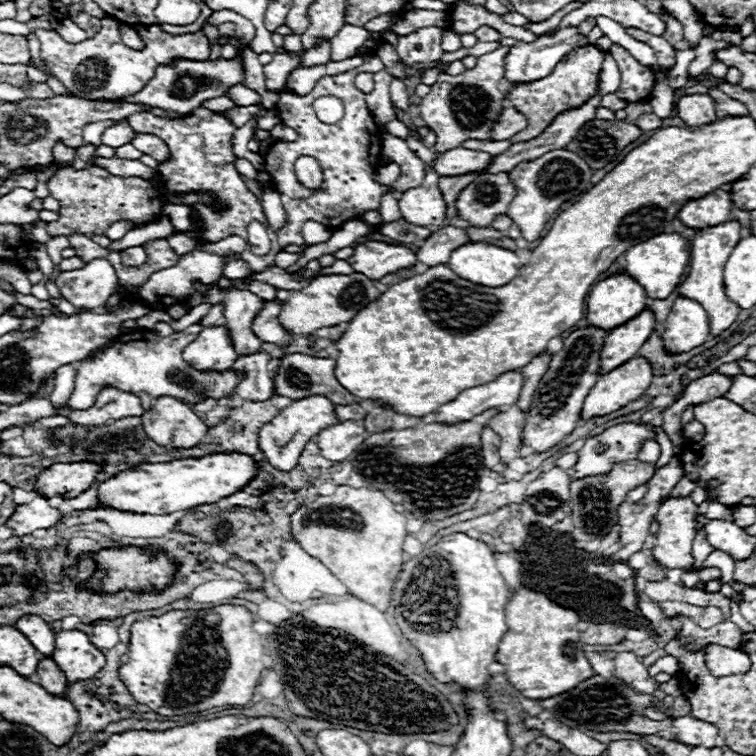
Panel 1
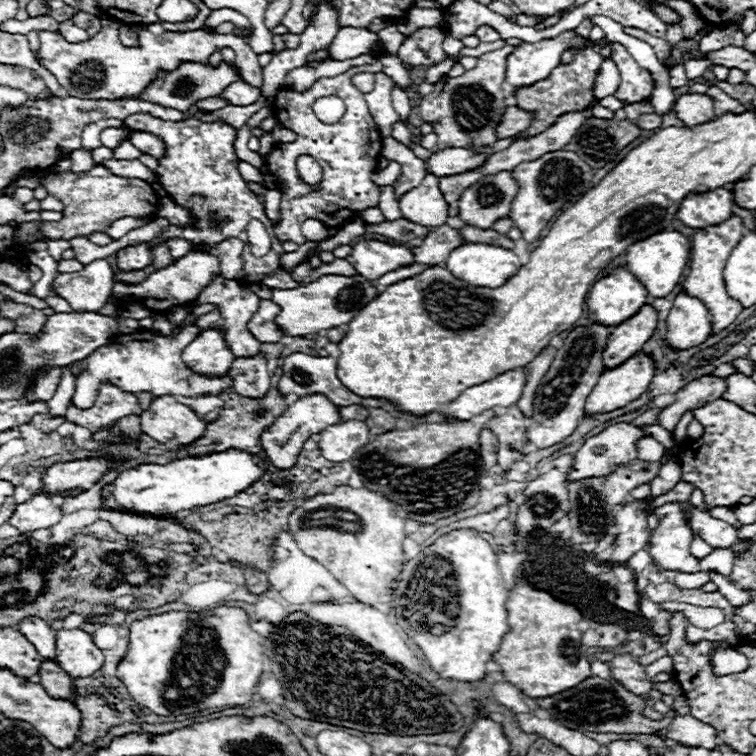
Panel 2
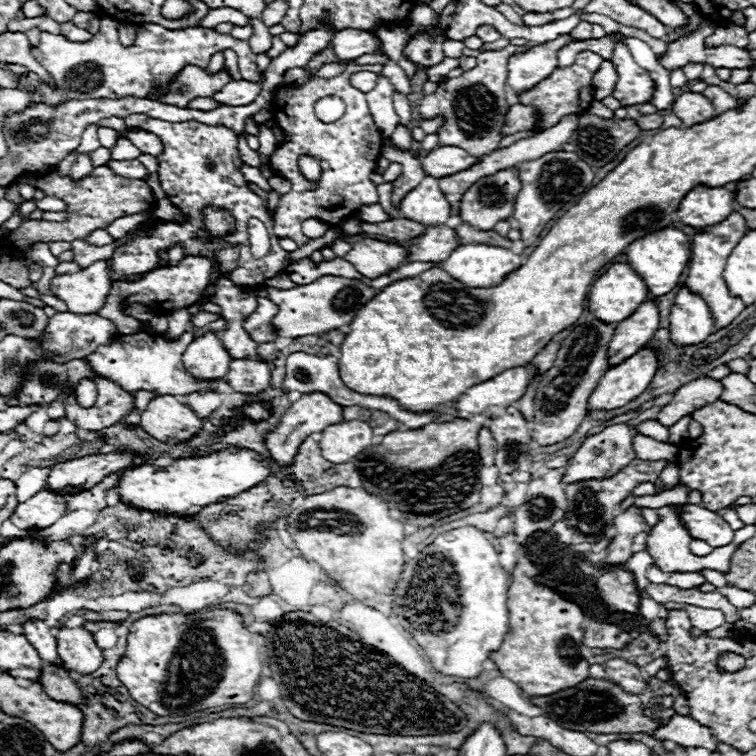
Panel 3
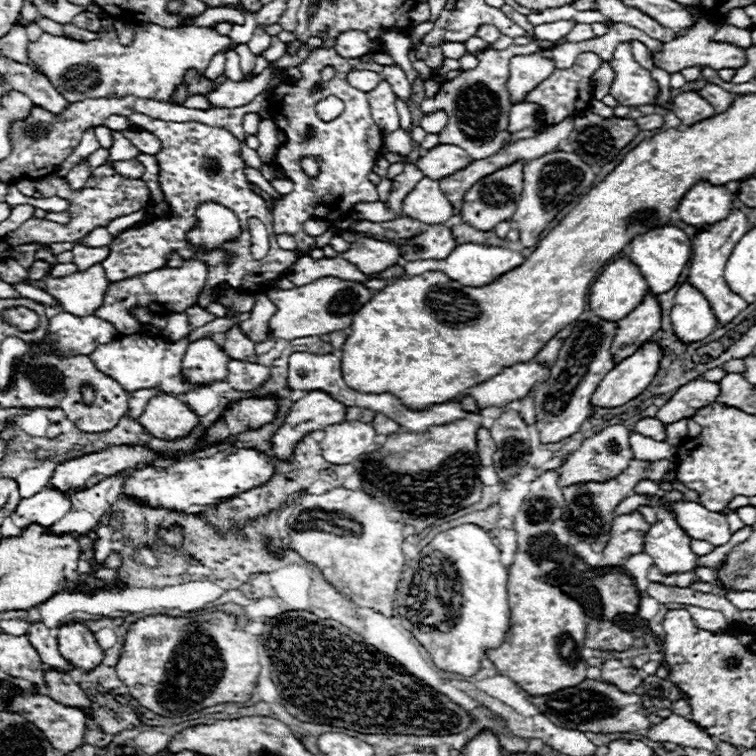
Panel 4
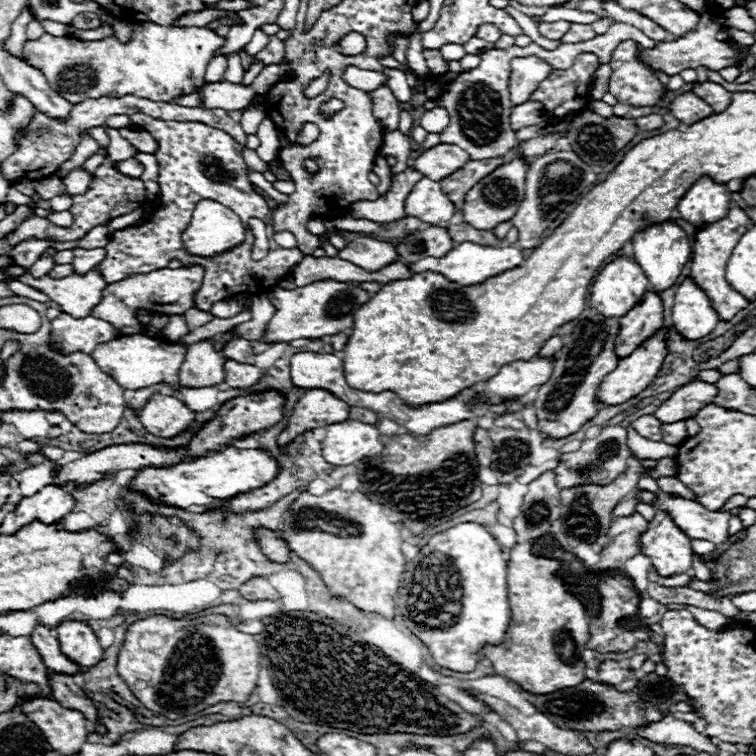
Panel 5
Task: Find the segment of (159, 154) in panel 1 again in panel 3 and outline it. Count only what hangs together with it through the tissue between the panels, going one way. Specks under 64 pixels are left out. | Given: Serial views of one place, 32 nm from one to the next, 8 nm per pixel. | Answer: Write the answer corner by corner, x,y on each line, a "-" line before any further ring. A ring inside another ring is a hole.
128,130
128,134
124,134
142,154
150,154
150,156
160,156
164,146
160,142
160,138
156,138
154,134
148,134
144,130

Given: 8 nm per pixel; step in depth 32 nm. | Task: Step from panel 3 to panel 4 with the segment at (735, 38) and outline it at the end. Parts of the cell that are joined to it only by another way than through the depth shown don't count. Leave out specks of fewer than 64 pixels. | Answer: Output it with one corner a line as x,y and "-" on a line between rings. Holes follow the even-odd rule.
722,25
713,37
715,42
733,44
747,49
752,45
751,32
731,25

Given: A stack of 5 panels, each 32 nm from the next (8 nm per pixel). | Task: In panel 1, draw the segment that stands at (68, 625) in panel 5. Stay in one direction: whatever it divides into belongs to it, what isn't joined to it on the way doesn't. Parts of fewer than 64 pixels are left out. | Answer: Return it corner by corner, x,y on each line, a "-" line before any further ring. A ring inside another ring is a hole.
60,630
54,644
52,660
64,672
68,684
96,676
106,664
104,654
80,630

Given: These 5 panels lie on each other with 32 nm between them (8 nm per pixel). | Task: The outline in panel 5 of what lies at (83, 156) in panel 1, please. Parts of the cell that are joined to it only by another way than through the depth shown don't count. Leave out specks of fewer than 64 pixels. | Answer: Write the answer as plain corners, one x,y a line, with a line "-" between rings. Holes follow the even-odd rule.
80,166
80,168
76,168
76,170
72,170
66,178
64,178
64,184
66,184
66,190
70,192
70,194
80,194
80,192
84,192
86,188
88,188
88,184
90,184
90,174

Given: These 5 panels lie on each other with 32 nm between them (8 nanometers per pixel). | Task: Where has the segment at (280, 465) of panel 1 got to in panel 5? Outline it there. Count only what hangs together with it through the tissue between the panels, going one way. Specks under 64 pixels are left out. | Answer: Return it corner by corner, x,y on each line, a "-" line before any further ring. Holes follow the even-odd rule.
306,390
306,394
294,404
286,428
278,434
278,446
288,446
298,434
348,420
350,406
340,402
326,390

